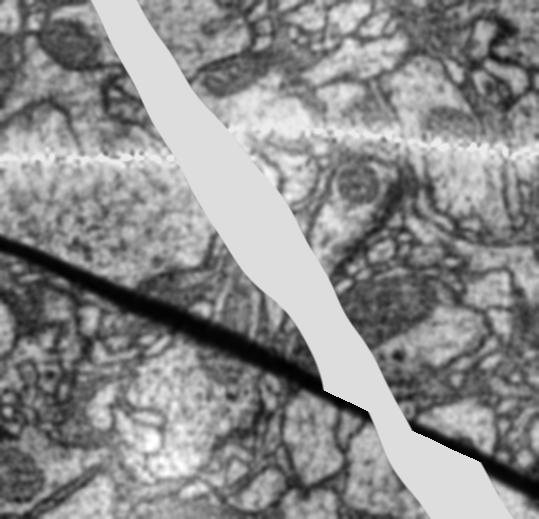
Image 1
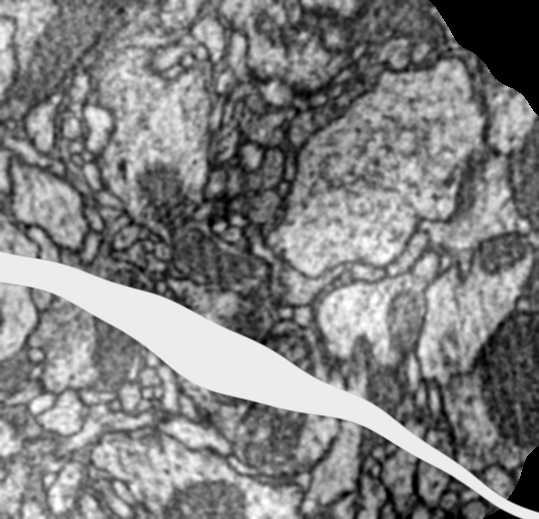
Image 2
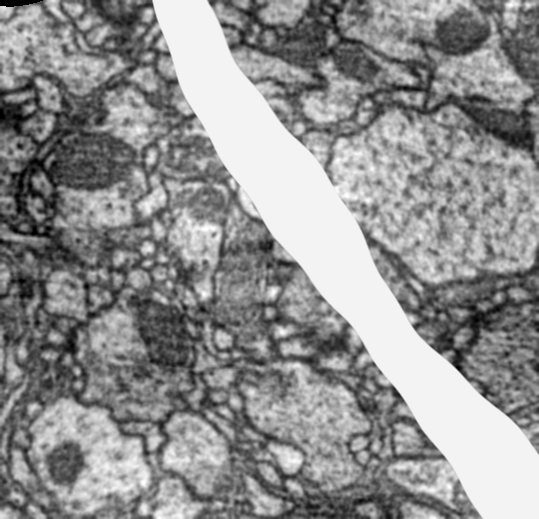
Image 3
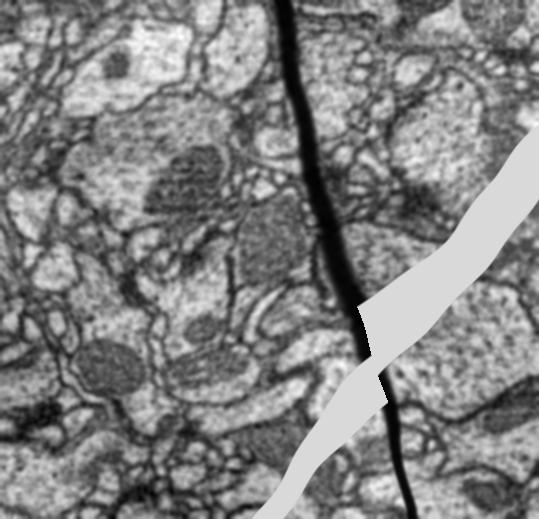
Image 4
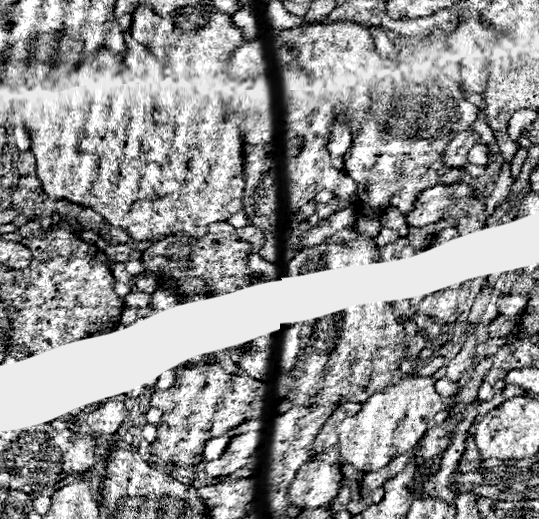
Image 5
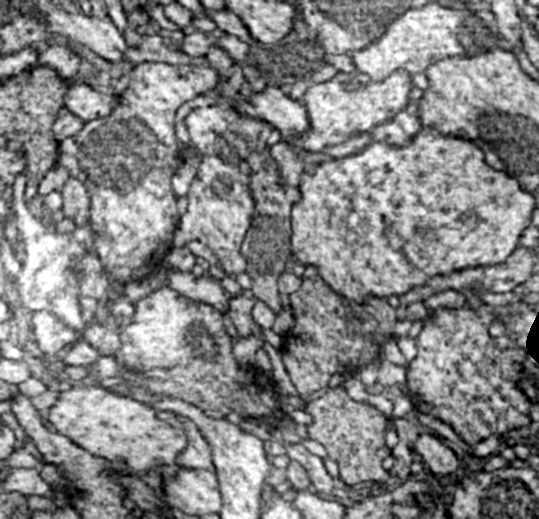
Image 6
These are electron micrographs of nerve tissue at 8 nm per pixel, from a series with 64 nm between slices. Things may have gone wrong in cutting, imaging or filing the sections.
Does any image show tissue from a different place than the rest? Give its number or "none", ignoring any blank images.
none

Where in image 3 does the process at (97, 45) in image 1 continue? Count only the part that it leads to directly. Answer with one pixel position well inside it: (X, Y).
(396, 26)

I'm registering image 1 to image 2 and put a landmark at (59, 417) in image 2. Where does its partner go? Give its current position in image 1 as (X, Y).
(500, 293)

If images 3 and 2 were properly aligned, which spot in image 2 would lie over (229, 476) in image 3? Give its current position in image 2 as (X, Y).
(35, 154)

